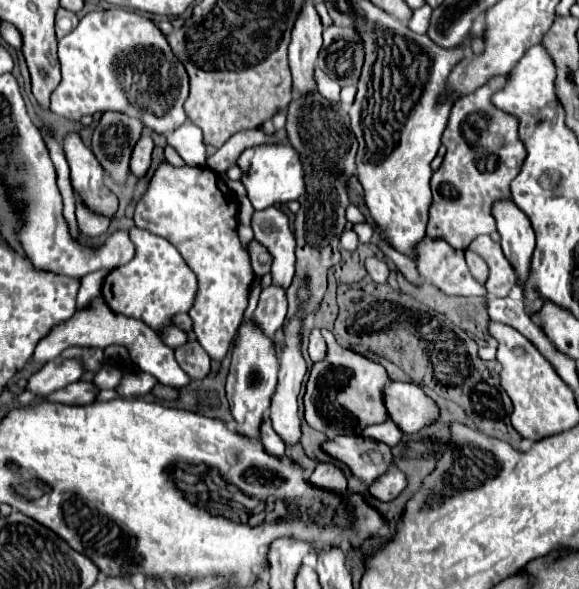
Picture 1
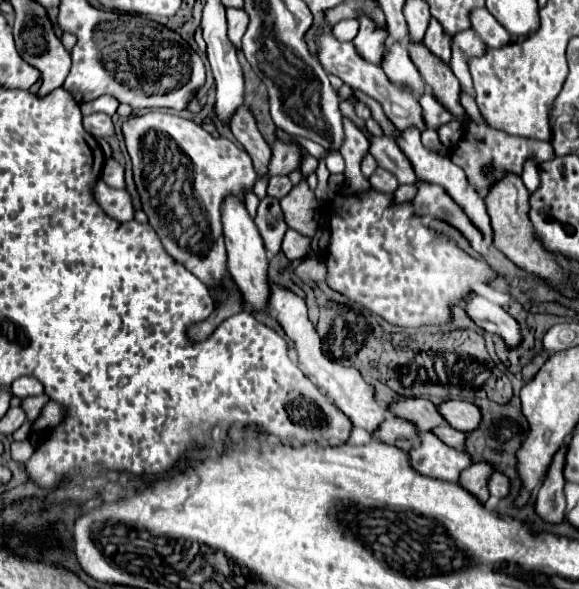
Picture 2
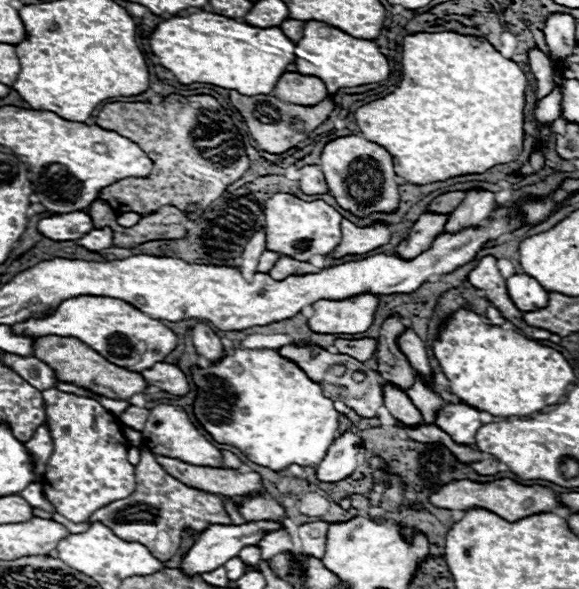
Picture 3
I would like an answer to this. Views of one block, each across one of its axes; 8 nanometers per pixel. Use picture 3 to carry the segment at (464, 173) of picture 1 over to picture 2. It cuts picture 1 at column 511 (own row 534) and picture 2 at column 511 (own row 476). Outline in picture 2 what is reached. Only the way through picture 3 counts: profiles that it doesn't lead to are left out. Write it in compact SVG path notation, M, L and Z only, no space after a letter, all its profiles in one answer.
M470 122L464 130L464 136L460 138L460 142L450 148L450 160L460 166L466 172L468 184L484 198L486 192L500 182L500 178L504 178L506 174L522 174L524 162L532 158L536 166L540 166L546 160L552 160L552 144L550 142L540 142L534 138L520 138L520 136L510 136L498 130L492 130L486 124L476 124Z

